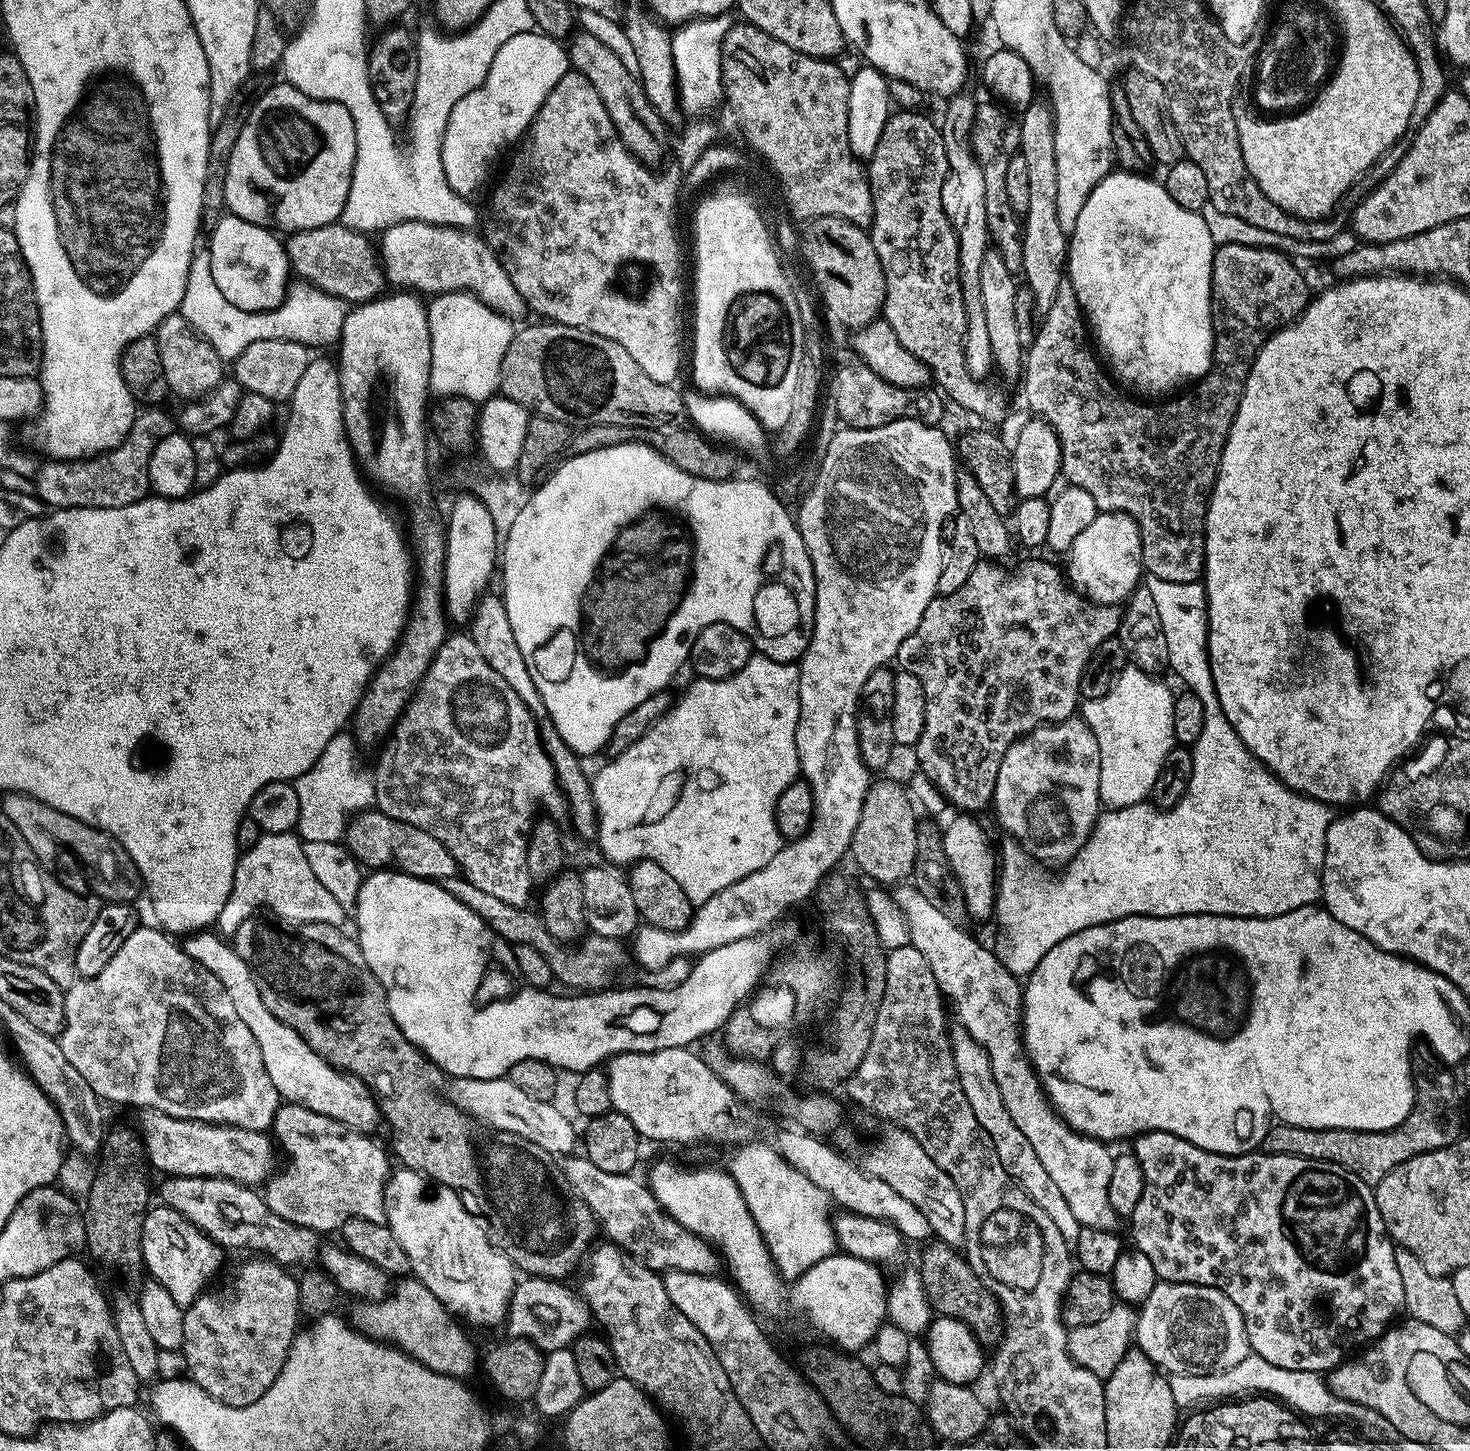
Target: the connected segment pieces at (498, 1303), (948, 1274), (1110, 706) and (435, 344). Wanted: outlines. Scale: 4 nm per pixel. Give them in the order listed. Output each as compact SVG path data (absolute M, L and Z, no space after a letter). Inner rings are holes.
M397 1167L389 1175L384 1187L384 1219L389 1230L402 1242L406 1258L410 1258L411 1275L421 1280L437 1296L445 1308L465 1321L473 1320L476 1324L505 1323L508 1303L512 1301L512 1292L518 1283L518 1269L504 1251L496 1247L485 1225L472 1217L472 1212L463 1204L461 1193L429 1180L413 1168Z
M928 1242L923 1245L924 1253L920 1256L918 1271L928 1303L933 1313L941 1316L953 1316L969 1328L982 1346L999 1345L1004 1336L1006 1323L1005 1309L1000 1309L996 1296L980 1281L981 1273L971 1268L957 1249L941 1242Z
M1126 666L1106 694L1093 700L1084 700L1082 719L1092 729L1100 747L1100 803L1105 809L1125 808L1145 803L1151 797L1158 770L1166 762L1166 754L1177 743L1174 734L1174 692L1153 673L1143 672L1135 666Z
M468 290L441 292L431 300L427 305L432 335L429 389L440 398L461 396L473 402L492 399L500 392L502 358L514 335L513 321Z

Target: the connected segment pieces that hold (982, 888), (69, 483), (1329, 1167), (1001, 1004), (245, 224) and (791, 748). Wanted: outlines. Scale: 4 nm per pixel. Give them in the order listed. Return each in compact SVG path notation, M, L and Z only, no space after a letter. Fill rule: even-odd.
M956 814L949 822L948 828L943 829L944 856L952 868L952 875L961 886L968 907L968 916L973 920L984 920L993 915L992 907L998 904L998 856L992 853L992 844L979 824L977 817L972 814Z
M148 406L141 409L131 424L127 436L118 447L97 456L84 457L81 460L53 460L45 461L34 476L35 493L44 501L45 505L56 508L117 508L136 504L149 495L151 484L149 482L149 456L164 436L168 436L174 428L174 420L160 406Z
M1141 1132L1135 1137L1134 1144L1136 1144L1134 1155L1144 1171L1142 1198L1138 1198L1138 1206L1134 1206L1130 1217L1132 1240L1136 1243L1135 1251L1144 1257L1147 1267L1155 1275L1157 1272L1160 1280L1168 1280L1171 1284L1201 1284L1222 1290L1222 1294L1226 1294L1226 1298L1230 1298L1230 1302L1238 1306L1246 1326L1248 1347L1255 1355L1266 1358L1266 1362L1274 1362L1274 1366L1282 1366L1286 1370L1328 1374L1342 1363L1341 1357L1345 1355L1344 1344L1340 1340L1312 1340L1312 1331L1315 1328L1337 1328L1340 1332L1349 1328L1352 1332L1368 1332L1367 1339L1375 1342L1388 1331L1390 1325L1397 1319L1395 1316L1401 1315L1404 1295L1396 1261L1397 1245L1388 1235L1382 1222L1373 1185L1362 1182L1358 1174L1334 1162L1274 1154L1263 1150L1243 1152L1240 1156L1218 1154L1202 1150L1188 1140L1178 1138L1169 1132Z
M900 884L897 885L892 892L893 898L898 904L900 910L906 917L909 943L912 945L912 948L918 950L926 962L930 965L930 970L934 973L935 981L938 982L941 990L941 995L946 997L951 1003L954 1002L954 1012L958 1018L957 1023L964 1027L968 1032L969 1036L978 1041L981 1046L986 1050L986 1054L990 1060L990 1066L994 1070L994 1082L998 1082L998 1090L1002 1094L1002 1102L1006 1106L1006 1110L1010 1110L1010 1118L1014 1122L1014 1126L1018 1126L1018 1130L1044 1130L1044 1150L1060 1150L1060 1158L1066 1158L1066 1168L1074 1168L1074 1200L1076 1200L1076 1212L1073 1214L1074 1218L1078 1218L1081 1228L1093 1228L1094 1230L1106 1230L1107 1232L1116 1232L1117 1224L1120 1223L1120 1217L1117 1212L1114 1210L1114 1206L1110 1204L1110 1175L1113 1170L1113 1162L1115 1160L1114 1152L1111 1152L1109 1145L1103 1140L1095 1140L1093 1136L1083 1136L1081 1132L1075 1132L1072 1127L1065 1122L1065 1120L1056 1113L1055 1108L1053 1108L1050 1101L1048 1101L1048 1095L1045 1094L1044 1088L1040 1085L1039 1078L1036 1077L1036 1072L1032 1068L1032 1064L1029 1062L1027 1055L1024 1051L1024 1041L1022 1039L1022 1027L1023 1027L1023 987L1019 977L1010 974L1006 970L1006 966L1003 966L999 955L994 951L986 948L982 943L978 942L970 933L964 931L961 925L958 925L943 916L941 912L934 907L934 904L931 904L924 894L922 894L914 885L912 884Z
M224 214L224 217L212 228L212 237L208 240L208 272L207 275L222 290L222 294L234 306L251 312L269 312L270 309L285 303L288 292L288 276L290 265L285 241L276 237L277 233L264 224L255 224L238 216Z
M752 655L736 672L725 675L720 680L696 680L683 689L684 697L677 699L672 707L649 727L638 742L634 742L624 752L617 752L611 757L612 761L601 770L597 776L591 777L592 797L596 803L596 834L600 840L600 852L605 861L612 866L631 866L637 860L653 860L682 886L686 898L690 898L693 906L705 904L718 890L726 890L734 882L746 878L746 874L754 874L756 868L763 866L774 852L777 852L782 843L782 837L776 825L776 803L786 790L801 775L800 759L796 749L796 727L800 713L800 695L798 682L800 669L795 663L787 660L775 660L769 656L759 658Z

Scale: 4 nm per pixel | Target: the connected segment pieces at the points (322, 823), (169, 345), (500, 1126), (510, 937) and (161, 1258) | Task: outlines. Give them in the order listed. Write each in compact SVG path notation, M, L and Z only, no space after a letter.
M341 731L332 736L318 762L293 781L299 810L295 829L303 841L340 842L352 816L375 803L375 779L362 766L356 748L358 744L355 737L349 731Z
M173 314L166 316L154 330L156 345L158 346L158 358L162 362L162 374L168 379L171 395L188 396L184 398L199 398L205 392L220 387L221 380L225 379L225 361L210 346L191 322L184 316Z
M457 1076L447 1085L446 1095L453 1104L464 1112L470 1113L476 1120L481 1120L489 1128L503 1132L513 1132L534 1146L542 1146L549 1154L572 1154L578 1148L578 1128L568 1121L564 1112L555 1108L553 1101L538 1101L530 1098L508 1078L464 1078Z
M460 874L446 878L442 883L447 892L454 894L454 898L458 898L458 902L462 902L462 906L474 910L474 914L478 914L478 918L487 922L503 940L507 940L513 946L521 944L538 950L538 954L542 954L542 958L546 958L546 962L550 965L553 977L559 983L561 980L562 983L569 984L572 987L569 989L599 989L601 986L607 985L604 983L611 978L612 972L622 971L624 963L630 960L629 949L628 952L624 949L626 946L624 940L592 934L585 944L580 942L575 946L569 946L556 939L550 928L544 924L541 913L536 910L531 912L531 907L510 906L510 902L502 902L502 898L498 898L494 894L486 894L486 890L474 886L474 882L464 879Z
M163 1206L149 1207L144 1215L140 1249L147 1275L149 1272L157 1285L166 1286L166 1290L170 1290L170 1298L181 1306L193 1304L202 1295L209 1287L208 1279L219 1270L225 1256L220 1245L203 1230L190 1223L178 1210Z

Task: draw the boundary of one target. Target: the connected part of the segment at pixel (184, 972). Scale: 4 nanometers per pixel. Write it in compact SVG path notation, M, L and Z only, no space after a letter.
M138 926L126 938L126 942L122 942L122 946L118 946L118 950L112 958L104 966L102 970L98 970L98 974L93 976L85 976L77 979L75 984L71 984L64 993L64 1028L60 1031L58 1037L59 1044L66 1059L82 1074L86 1081L90 1082L90 1087L94 1090L101 1101L109 1100L112 1104L137 1104L137 1109L143 1110L153 1108L162 1114L170 1114L174 1118L182 1118L183 1120L204 1120L207 1124L232 1124L236 1128L245 1128L246 1130L254 1130L255 1132L267 1133L272 1127L272 1120L276 1117L276 1112L280 1109L282 1098L278 1094L278 1090L274 1090L274 1082L270 1082L270 1074L266 1074L266 1065L262 1063L262 1050L258 1050L258 1042L254 1042L254 1034L250 1034L250 1026L246 1026L246 1022L242 1022L238 1010L234 1010L234 1002L230 1002L230 994L226 994L226 990L222 986L222 982L214 974L199 964L194 958L190 958L190 954L184 952L183 947L179 943L175 944L173 937L169 933L161 930L159 927L144 928Z

